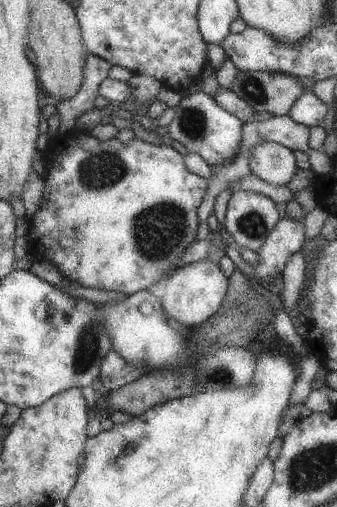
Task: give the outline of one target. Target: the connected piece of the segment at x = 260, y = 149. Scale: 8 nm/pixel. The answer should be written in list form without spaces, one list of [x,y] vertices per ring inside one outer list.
[[[261,142],[249,154],[249,171],[273,186],[286,186],[296,173],[293,151],[276,143]]]

